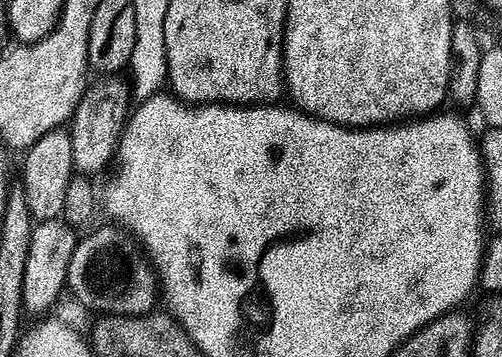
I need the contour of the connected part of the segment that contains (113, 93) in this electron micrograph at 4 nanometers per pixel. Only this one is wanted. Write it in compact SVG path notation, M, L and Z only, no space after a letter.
M101 77L98 83L90 82L67 124L71 137L73 170L86 177L97 177L105 166L114 162L117 143L121 140L123 126L131 109L131 87L121 77Z

